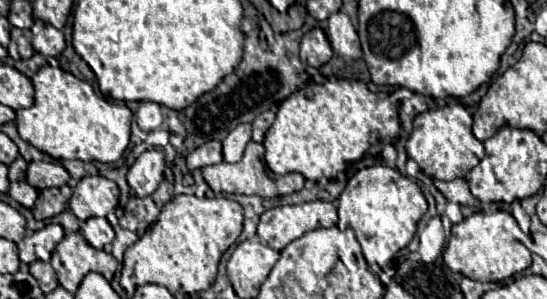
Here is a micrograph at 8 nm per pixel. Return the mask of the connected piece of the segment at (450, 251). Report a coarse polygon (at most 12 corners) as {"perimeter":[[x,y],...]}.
{"perimeter":[[507,211],[453,225],[445,265],[503,281],[531,265]]}

